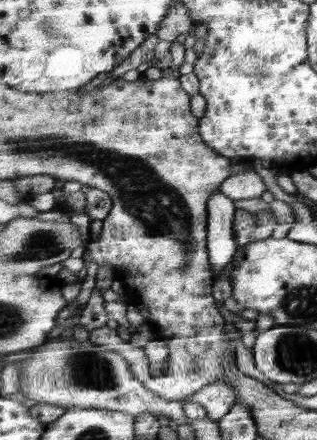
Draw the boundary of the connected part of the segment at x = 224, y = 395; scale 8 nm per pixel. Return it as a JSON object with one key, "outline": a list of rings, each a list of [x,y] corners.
{"outline":[[[217,379],[182,402],[185,401],[201,404],[207,409],[207,418],[218,423],[237,403],[237,391],[229,381]]]}

